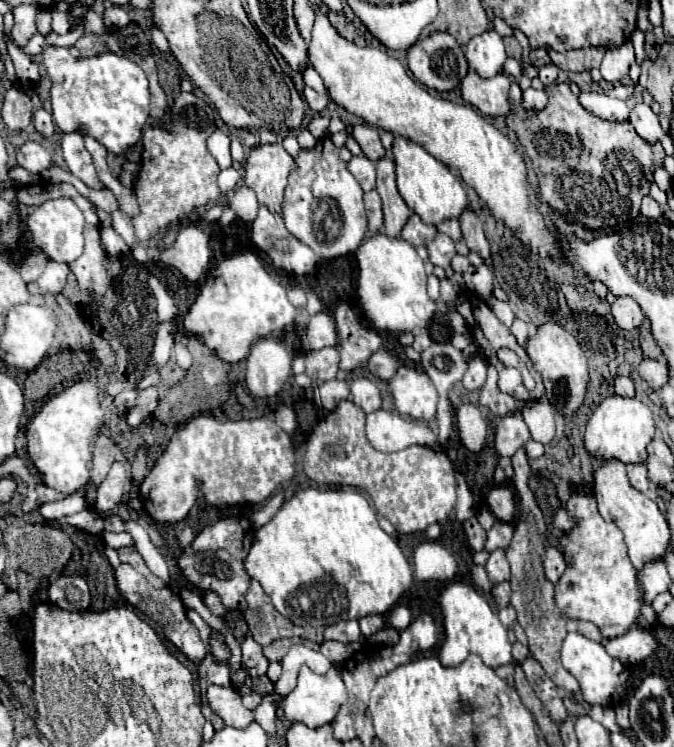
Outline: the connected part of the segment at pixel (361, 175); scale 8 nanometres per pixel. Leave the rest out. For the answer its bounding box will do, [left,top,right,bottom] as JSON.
[348,156,376,192]

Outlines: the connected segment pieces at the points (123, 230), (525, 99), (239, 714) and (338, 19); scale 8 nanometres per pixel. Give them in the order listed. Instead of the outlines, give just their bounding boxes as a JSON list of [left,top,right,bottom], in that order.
[[112,210,134,244],[520,88,550,112],[208,686,252,728],[328,12,362,42]]

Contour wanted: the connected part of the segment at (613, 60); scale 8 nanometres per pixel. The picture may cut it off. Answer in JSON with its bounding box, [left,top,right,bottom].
[600,42,634,82]

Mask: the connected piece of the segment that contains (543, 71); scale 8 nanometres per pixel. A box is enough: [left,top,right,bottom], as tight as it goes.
[538,64,558,88]

